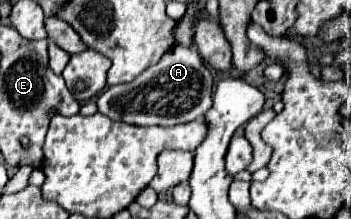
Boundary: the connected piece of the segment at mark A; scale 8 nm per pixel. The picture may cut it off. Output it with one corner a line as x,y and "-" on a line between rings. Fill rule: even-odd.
175,46
135,80
109,86
97,98
99,112
133,126
177,126
203,118
213,94
213,76
193,46

